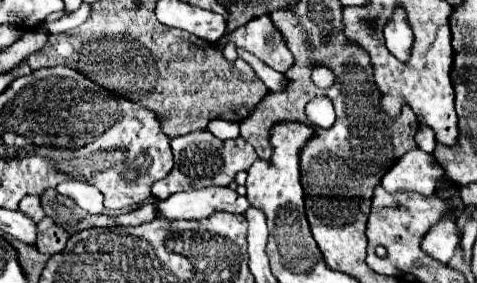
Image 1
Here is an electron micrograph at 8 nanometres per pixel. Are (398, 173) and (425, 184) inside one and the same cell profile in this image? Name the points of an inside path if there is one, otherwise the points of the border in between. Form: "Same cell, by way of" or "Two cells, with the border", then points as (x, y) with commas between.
Same cell, by way of (411, 178)

